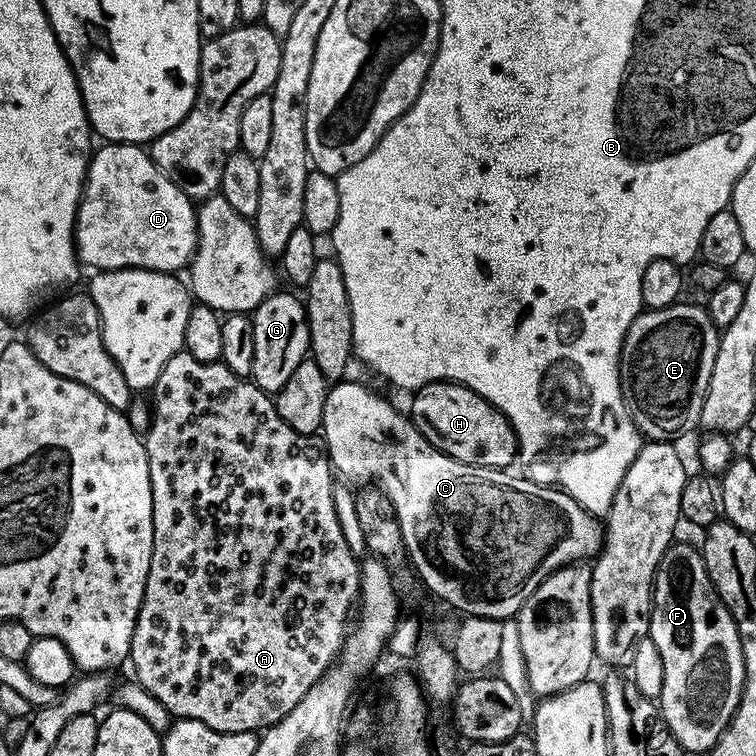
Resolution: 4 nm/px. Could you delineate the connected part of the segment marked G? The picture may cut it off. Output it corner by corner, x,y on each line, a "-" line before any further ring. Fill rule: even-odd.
277,290
258,305
251,317
254,326
254,366
251,379
264,392
275,394
282,390
282,386
286,386
298,362
309,355
306,304
301,297
299,300
288,292

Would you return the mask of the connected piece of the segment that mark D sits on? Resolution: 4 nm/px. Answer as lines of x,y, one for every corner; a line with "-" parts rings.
104,142
91,153
88,173
84,179
84,192
80,195
80,205
76,211
76,255
81,265
88,267
89,264
92,270
144,268
148,272
176,274
191,265
197,243
193,197
186,195
152,161
147,147

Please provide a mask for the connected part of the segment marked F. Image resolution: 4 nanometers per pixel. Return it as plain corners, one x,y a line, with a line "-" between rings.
674,542
662,554
652,589
648,635
662,654
660,713
685,753
707,754
738,710
744,689
742,642
708,577
699,547

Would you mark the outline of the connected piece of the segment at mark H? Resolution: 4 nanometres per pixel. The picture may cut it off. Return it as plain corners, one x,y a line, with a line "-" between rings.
435,380
432,384
415,389
413,396
416,397
412,400
410,411
412,425
442,454
463,464
501,470
507,469
512,459
517,459
518,445
512,424
489,400
465,384

